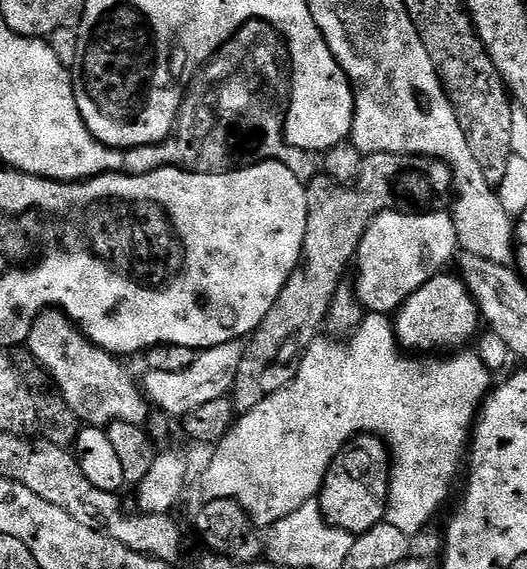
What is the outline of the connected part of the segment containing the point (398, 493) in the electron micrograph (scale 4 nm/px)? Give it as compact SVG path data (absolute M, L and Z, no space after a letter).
M368 313L360 322L356 330L350 331L342 340L338 337L331 338L316 337L314 342L309 344L309 348L299 359L299 371L294 380L281 392L261 400L254 408L246 411L231 427L231 431L224 438L220 438L214 447L215 455L211 458L211 463L207 466L207 471L203 474L203 490L207 498L231 498L251 517L252 522L260 528L270 528L277 520L285 520L301 504L312 501L318 495L323 486L323 477L327 474L327 469L332 460L337 456L337 452L345 445L350 438L357 434L374 434L383 439L391 451L391 483L389 484L389 496L387 497L387 517L386 521L401 532L409 536L416 536L423 530L423 525L430 520L431 516L438 510L439 505L447 498L447 493L451 490L451 481L455 478L455 473L460 473L461 463L465 458L465 451L469 446L469 435L474 427L475 419L479 413L479 407L483 405L484 398L492 389L493 374L487 370L485 364L479 359L478 353L463 354L467 352L455 352L450 356L423 356L427 358L410 358L410 353L405 352L404 347L399 345L399 338L395 335L395 328L392 319L385 314Z

